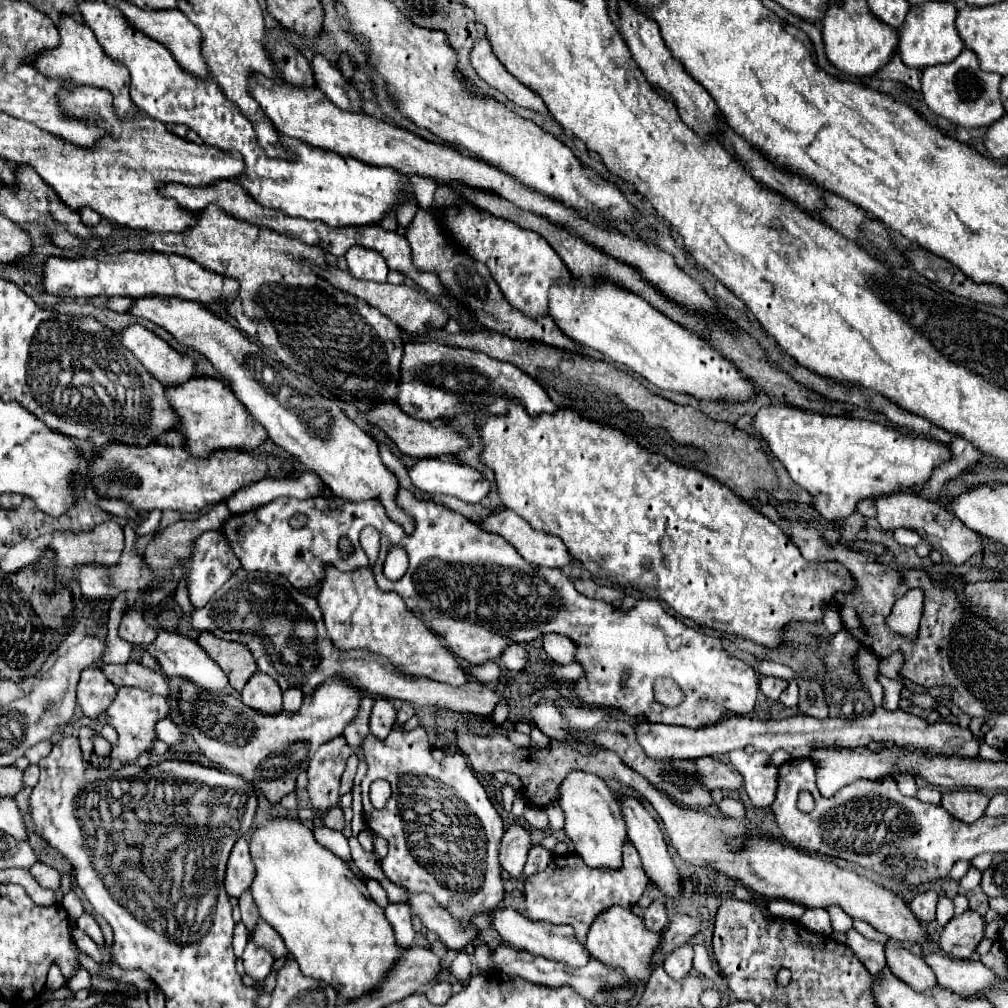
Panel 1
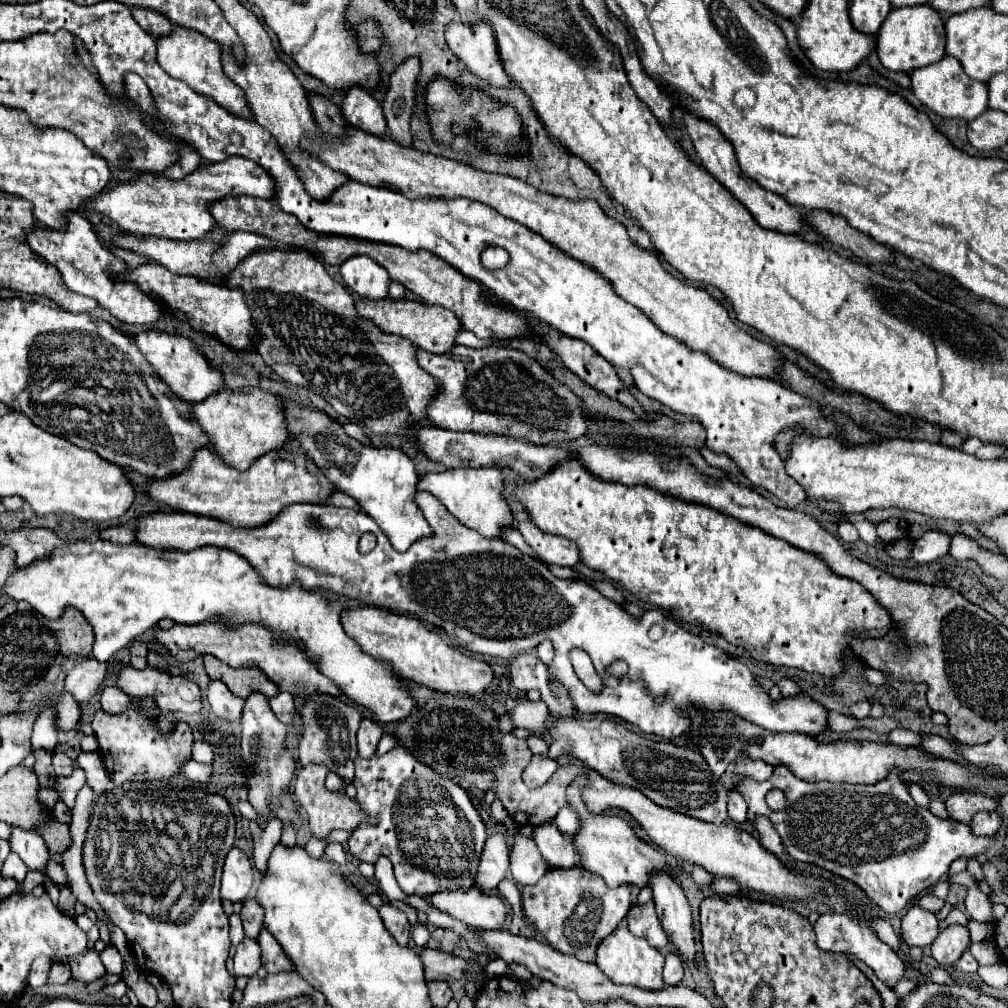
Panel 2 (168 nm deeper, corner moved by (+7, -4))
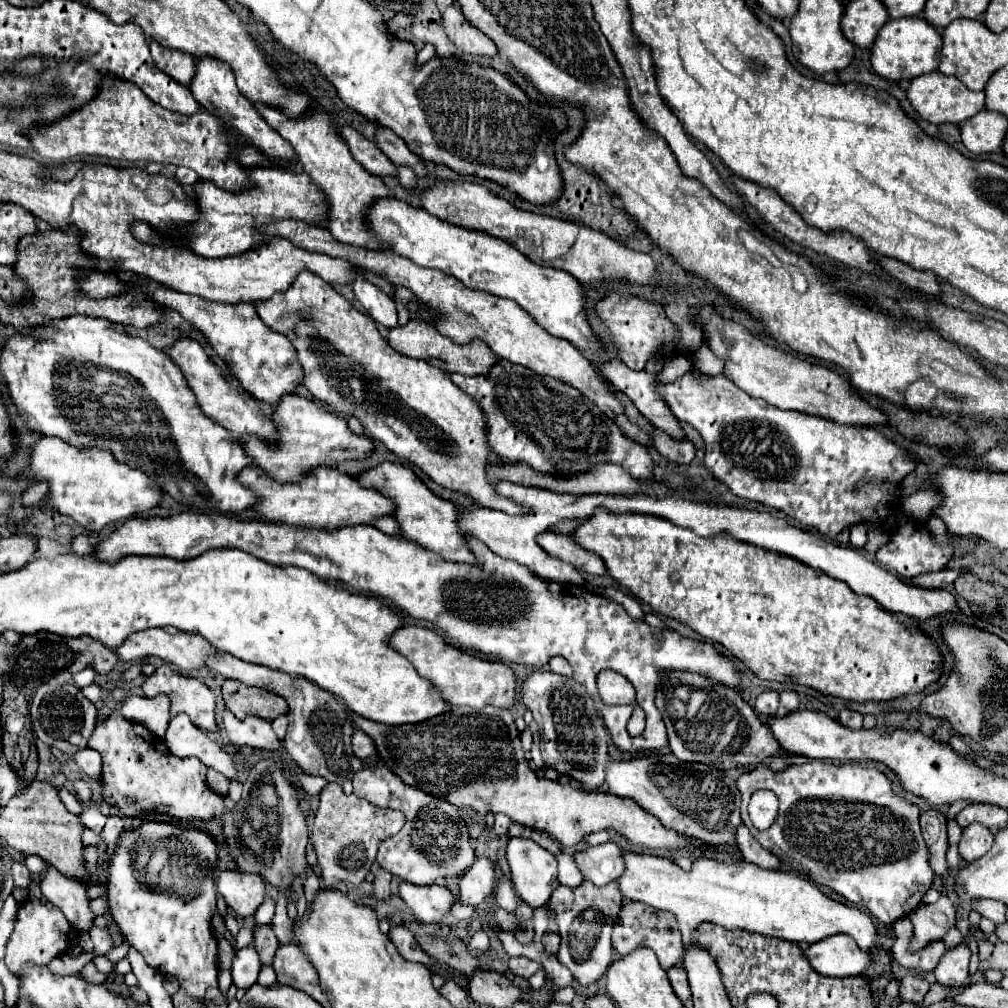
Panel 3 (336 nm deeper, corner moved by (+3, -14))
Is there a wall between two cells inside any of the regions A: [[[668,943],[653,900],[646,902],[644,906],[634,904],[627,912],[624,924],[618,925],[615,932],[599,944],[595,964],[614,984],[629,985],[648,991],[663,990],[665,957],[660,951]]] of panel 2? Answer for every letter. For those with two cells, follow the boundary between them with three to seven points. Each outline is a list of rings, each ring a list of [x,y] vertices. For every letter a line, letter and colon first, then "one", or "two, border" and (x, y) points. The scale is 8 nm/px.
A: two, border (624, 924), (635, 935), (642, 937), (651, 947), (660, 950)

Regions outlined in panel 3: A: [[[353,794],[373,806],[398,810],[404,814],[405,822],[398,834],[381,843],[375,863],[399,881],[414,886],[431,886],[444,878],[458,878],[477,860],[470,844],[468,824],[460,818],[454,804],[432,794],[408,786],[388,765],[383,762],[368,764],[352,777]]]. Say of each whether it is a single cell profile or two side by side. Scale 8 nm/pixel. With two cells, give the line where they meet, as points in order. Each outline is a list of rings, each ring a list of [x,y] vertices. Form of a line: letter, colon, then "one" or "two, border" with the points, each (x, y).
A: one

